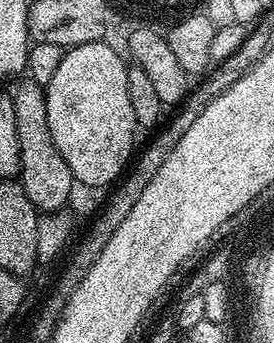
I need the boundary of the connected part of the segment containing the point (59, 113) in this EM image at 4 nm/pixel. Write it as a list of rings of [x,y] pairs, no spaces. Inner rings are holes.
[[[107,41],[64,50],[61,65],[57,65],[57,73],[53,73],[53,81],[45,85],[49,133],[53,133],[53,141],[57,149],[61,149],[61,157],[65,157],[65,165],[69,165],[72,180],[87,185],[110,188],[128,170],[133,159],[131,146],[135,143],[137,124],[133,117],[133,101],[129,101],[129,68],[123,64],[124,56],[120,55]]]

